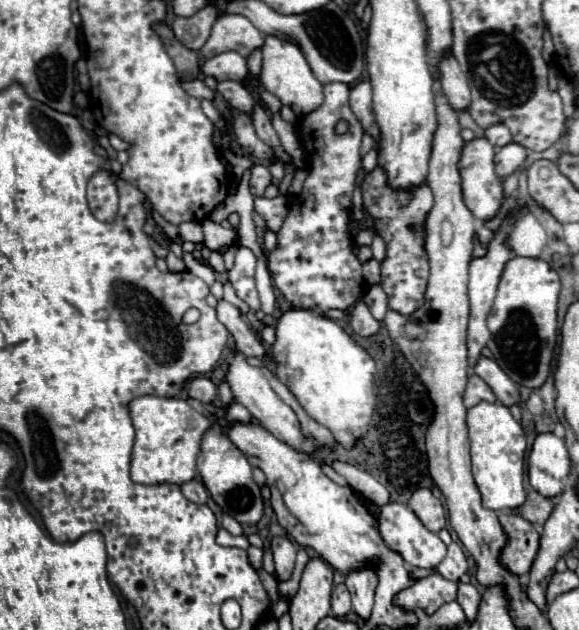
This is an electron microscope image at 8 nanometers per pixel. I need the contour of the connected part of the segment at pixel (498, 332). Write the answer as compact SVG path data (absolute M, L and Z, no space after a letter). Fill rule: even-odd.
M514 256L498 284L498 294L494 298L492 312L488 316L488 330L492 338L488 348L496 364L520 386L530 390L540 388L550 372L552 352L556 346L556 304L560 292L560 278L552 266L538 258Z

